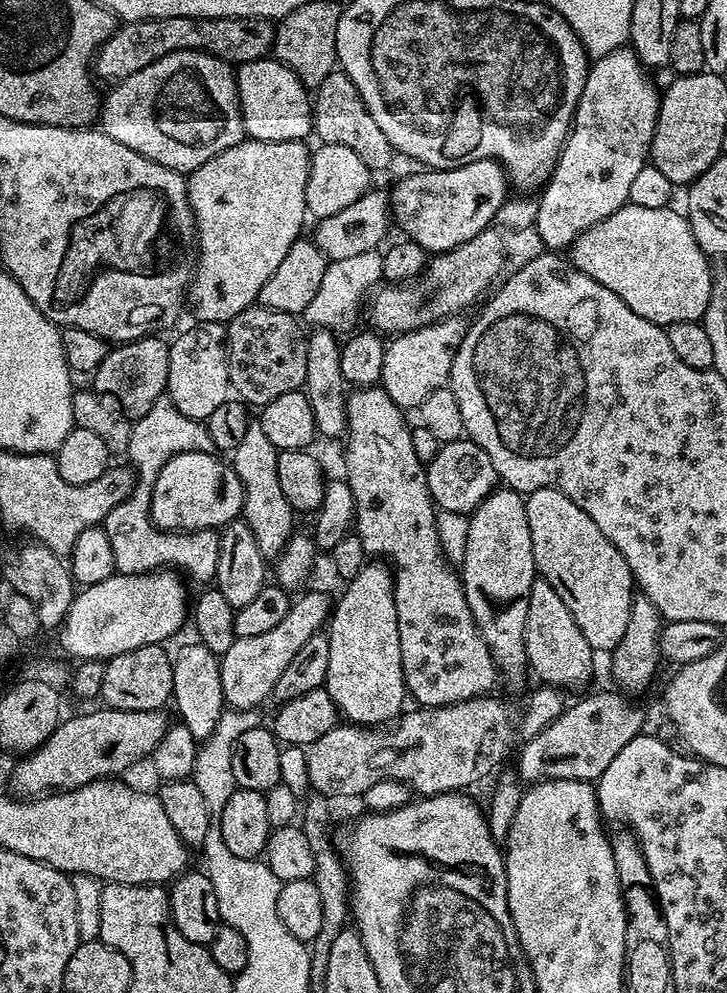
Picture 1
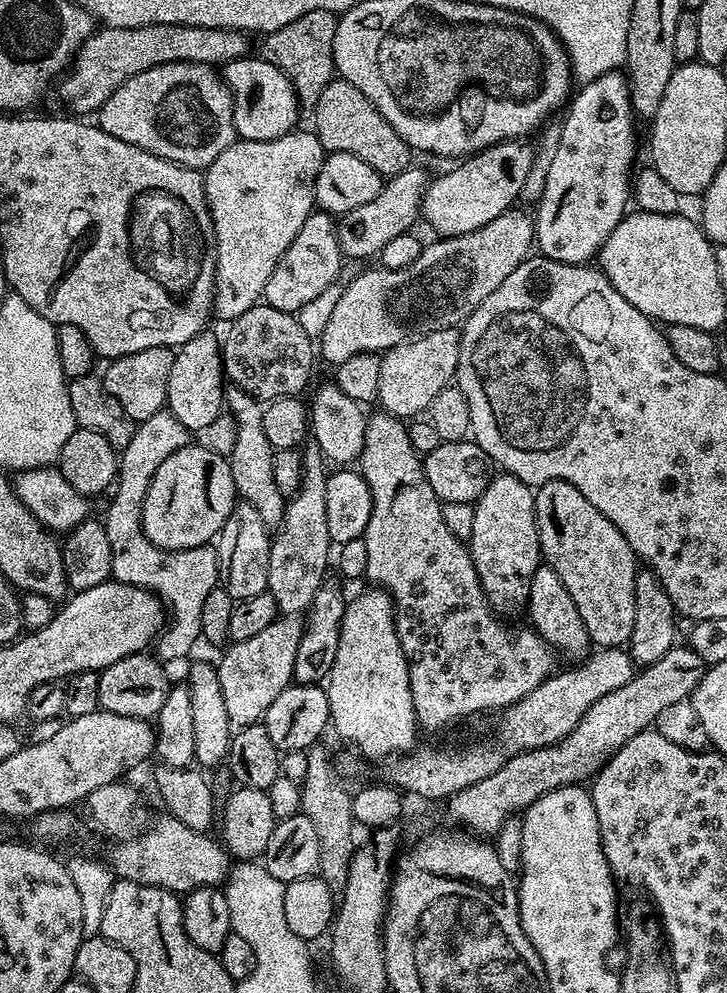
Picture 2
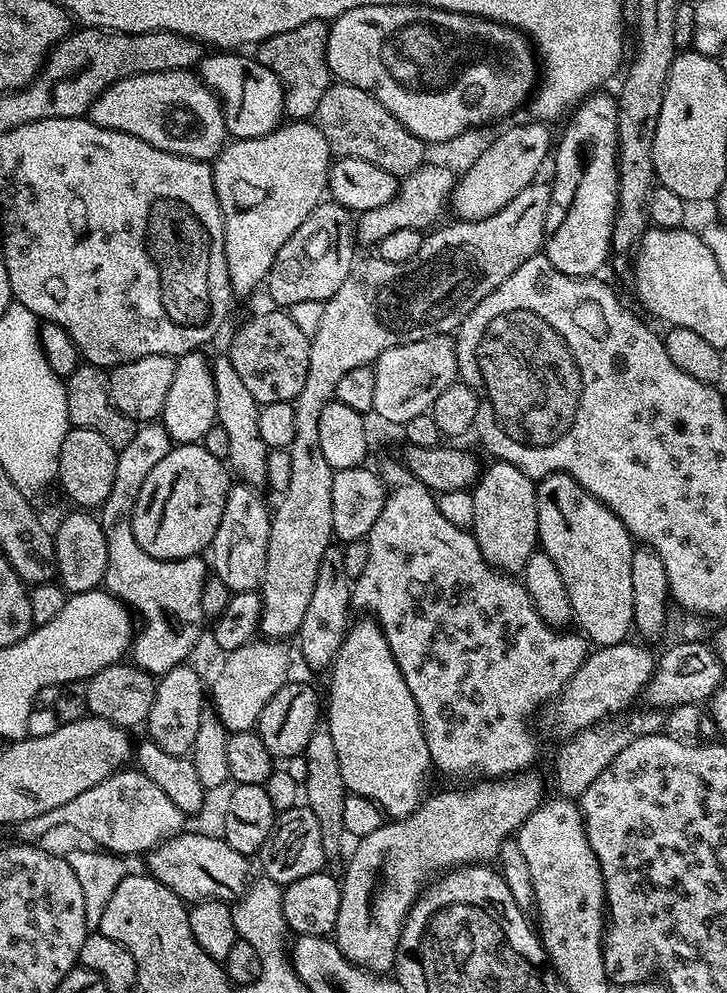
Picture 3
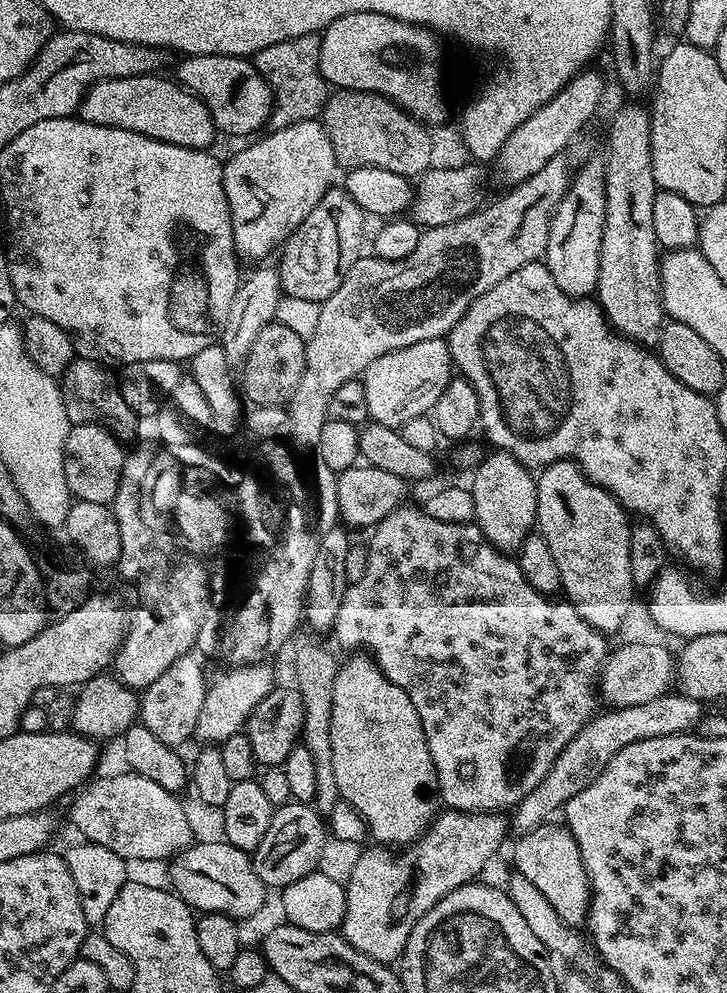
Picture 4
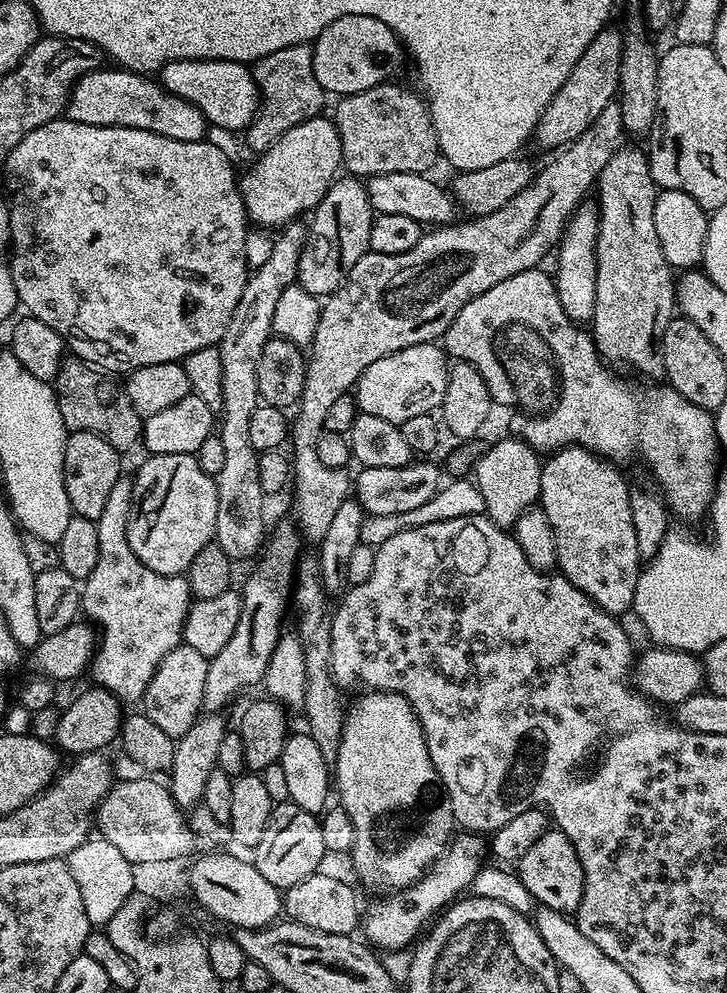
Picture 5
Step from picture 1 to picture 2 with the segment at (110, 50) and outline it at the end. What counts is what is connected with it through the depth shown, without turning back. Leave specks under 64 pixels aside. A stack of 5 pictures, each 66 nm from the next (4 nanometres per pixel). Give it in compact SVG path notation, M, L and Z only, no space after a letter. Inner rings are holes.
M151 24L137 28L101 27L93 31L90 38L76 51L76 57L66 75L59 81L60 100L68 104L69 113L77 117L87 117L87 112L99 113L106 98L122 86L134 74L162 66L170 62L198 62L223 66L238 58L249 55L249 37L243 32L229 28L211 28L210 26L186 26L185 24Z

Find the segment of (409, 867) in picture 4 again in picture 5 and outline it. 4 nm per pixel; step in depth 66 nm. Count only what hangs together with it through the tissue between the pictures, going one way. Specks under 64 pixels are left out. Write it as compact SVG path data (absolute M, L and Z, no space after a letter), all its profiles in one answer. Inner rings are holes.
M465 831L453 835L444 855L439 856L436 863L412 887L381 895L384 896L381 900L376 900L369 908L367 905L363 909L363 939L373 949L384 952L398 952L407 949L421 935L422 929L433 917L447 908L461 894L469 891L472 880L480 873L485 863L484 852L486 856L486 840L483 835Z

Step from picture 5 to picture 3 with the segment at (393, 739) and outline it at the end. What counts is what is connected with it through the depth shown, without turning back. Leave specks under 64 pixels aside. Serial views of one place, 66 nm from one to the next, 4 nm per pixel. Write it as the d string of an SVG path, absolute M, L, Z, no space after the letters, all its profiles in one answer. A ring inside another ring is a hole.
M371 618L360 619L364 620L358 621L357 624L355 621L349 627L346 638L342 642L330 669L332 677L328 680L328 696L326 692L326 726L330 730L330 738L334 738L334 750L338 750L338 770L342 770L342 782L345 789L353 796L370 798L370 802L377 804L385 817L403 820L405 816L409 816L416 808L420 807L425 799L424 783L428 780L428 772L433 771L432 759L430 758L430 750L426 746L424 731L420 725L420 715L418 714L418 706L414 702L414 694L410 694L410 686L406 686L406 678L402 678L402 670L398 670L398 662L394 662L392 651L379 624Z

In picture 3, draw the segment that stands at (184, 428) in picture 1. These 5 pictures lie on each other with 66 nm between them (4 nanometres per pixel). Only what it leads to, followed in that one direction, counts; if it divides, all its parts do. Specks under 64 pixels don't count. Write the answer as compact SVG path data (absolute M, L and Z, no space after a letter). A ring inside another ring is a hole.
M141 423L129 444L119 449L110 497L101 505L98 514L107 542L103 585L142 614L145 628L135 633L130 660L153 678L164 676L185 663L200 640L204 624L206 628L206 617L202 614L202 588L210 575L207 561L201 555L182 560L154 559L138 546L130 527L131 512L142 490L142 482L146 482L146 474L150 474L150 470L154 470L154 466L158 466L158 462L162 462L173 447L174 441L168 436L163 423Z

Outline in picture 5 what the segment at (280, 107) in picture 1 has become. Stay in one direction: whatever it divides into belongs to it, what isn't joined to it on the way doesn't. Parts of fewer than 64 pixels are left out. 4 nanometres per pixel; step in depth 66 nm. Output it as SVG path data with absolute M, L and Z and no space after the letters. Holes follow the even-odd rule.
M168 60L158 69L158 82L170 94L198 106L205 121L228 132L243 133L260 106L260 92L249 65L229 60Z

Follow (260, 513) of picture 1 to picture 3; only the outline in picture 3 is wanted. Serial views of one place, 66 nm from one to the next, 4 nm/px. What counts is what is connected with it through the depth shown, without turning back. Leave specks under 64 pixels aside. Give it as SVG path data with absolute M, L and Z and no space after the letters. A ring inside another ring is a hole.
M220 354L217 360L211 361L210 367L216 395L216 422L218 427L226 430L226 439L230 442L227 467L235 475L237 472L240 475L237 477L245 484L267 485L266 458L270 449L266 446L266 442L262 442L262 434L258 431L258 414L262 406L254 398L254 394L246 390L238 370L234 370L234 364L228 360L227 355Z

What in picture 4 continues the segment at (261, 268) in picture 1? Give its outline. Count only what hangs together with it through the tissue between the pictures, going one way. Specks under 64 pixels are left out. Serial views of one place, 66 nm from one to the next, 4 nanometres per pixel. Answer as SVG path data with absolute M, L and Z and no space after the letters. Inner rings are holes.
M319 119L294 122L294 126L267 135L223 161L222 186L230 206L234 246L237 257L244 262L267 261L264 259L293 236L306 214L322 202L322 194L333 187L332 179L338 173L330 134Z

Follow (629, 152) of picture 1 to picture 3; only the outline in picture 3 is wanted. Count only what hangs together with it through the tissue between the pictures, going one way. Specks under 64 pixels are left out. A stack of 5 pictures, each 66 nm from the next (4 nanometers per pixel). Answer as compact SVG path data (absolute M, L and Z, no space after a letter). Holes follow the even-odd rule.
M592 94L577 104L567 117L568 125L564 133L559 133L558 143L554 148L554 159L551 161L552 180L550 179L550 202L546 206L546 222L544 223L544 247L542 254L562 274L592 278L612 252L612 232L614 218L618 206L618 170L616 155L618 154L618 110L616 96L600 96Z

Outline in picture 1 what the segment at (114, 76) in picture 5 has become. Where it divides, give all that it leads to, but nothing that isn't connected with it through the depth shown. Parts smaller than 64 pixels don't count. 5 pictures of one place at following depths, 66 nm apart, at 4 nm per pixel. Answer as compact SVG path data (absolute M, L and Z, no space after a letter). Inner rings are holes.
M178 50L174 54L166 54L166 58L158 58L154 62L150 62L150 66L146 66L146 70L138 70L134 74L130 74L130 78L119 81L113 88L116 89L109 96L103 97L98 117L99 127L110 138L114 138L114 142L122 142L122 146L130 146L130 150L138 150L138 154L142 154L142 158L150 158L150 162L158 162L158 166L166 166L181 174L191 174L198 166L202 166L202 162L210 162L210 158L222 154L222 150L230 150L230 146L245 139L236 74L233 65L227 64L222 58L214 58L210 54L198 50Z

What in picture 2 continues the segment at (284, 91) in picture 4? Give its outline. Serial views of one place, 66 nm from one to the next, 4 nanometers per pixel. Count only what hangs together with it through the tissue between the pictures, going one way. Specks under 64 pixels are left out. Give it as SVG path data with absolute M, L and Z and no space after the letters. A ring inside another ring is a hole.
M310 10L310 14L302 14L302 18L294 18L294 22L286 22L282 30L274 30L263 37L260 44L259 59L270 62L290 78L304 110L315 109L318 98L322 98L322 90L330 86L337 75L334 58L334 34L336 33L337 13L330 10Z

